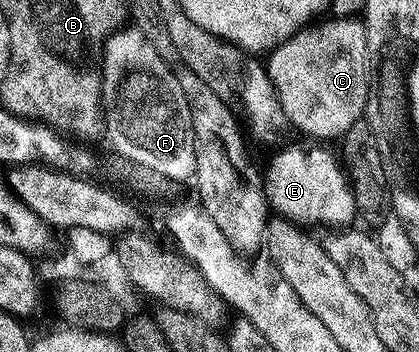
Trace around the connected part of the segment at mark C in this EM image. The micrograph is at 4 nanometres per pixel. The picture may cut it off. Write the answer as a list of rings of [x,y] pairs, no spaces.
[[[357,18],[330,19],[302,28],[298,35],[290,36],[267,56],[267,75],[277,92],[281,109],[285,111],[286,121],[313,136],[309,138],[317,142],[329,142],[332,136],[344,137],[345,131],[364,117],[365,104],[369,101],[371,57],[365,41],[364,23]]]

